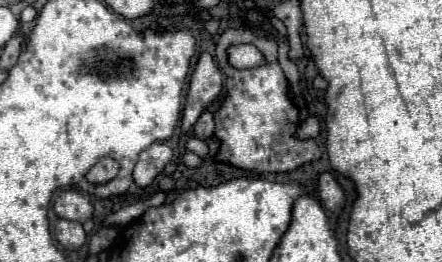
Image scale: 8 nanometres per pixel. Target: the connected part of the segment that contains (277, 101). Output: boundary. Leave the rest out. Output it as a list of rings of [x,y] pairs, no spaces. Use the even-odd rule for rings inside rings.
[[[243,25],[239,29],[227,29],[215,49],[217,63],[227,77],[229,91],[213,113],[215,135],[219,141],[217,161],[229,163],[233,167],[257,173],[279,173],[293,171],[305,163],[317,161],[321,157],[321,147],[315,139],[299,139],[299,109],[289,97],[289,83],[283,69],[277,63],[277,43],[267,37],[257,37],[251,27]],[[237,43],[253,43],[267,57],[267,65],[253,69],[233,69],[227,63],[227,47]],[[291,115],[291,125],[289,125]]]

